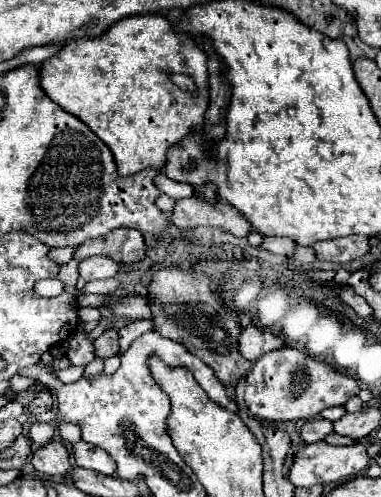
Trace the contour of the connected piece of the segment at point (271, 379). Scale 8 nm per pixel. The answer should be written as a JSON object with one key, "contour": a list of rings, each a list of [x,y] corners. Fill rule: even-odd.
{"contour":[[[283,346],[279,350],[263,354],[251,372],[247,374],[247,388],[245,388],[245,402],[253,416],[265,420],[311,420],[321,410],[333,406],[345,406],[347,400],[357,396],[361,386],[355,378],[347,372],[335,370],[325,362],[313,360],[311,356],[303,354],[303,350]],[[293,374],[301,374],[301,382],[291,386]]]}

